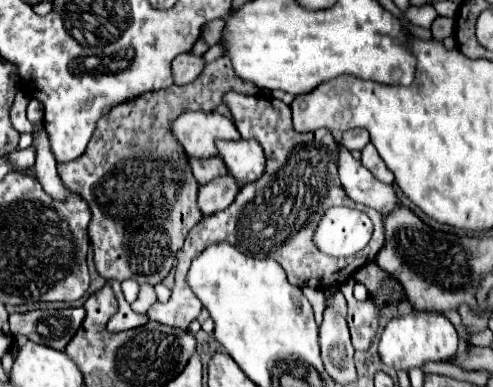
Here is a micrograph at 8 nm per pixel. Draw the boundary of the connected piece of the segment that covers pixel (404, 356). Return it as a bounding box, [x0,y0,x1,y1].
[378,310,458,370]

